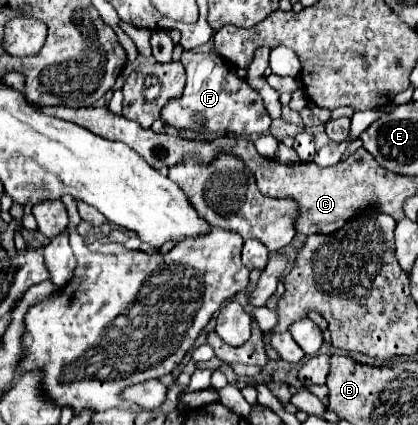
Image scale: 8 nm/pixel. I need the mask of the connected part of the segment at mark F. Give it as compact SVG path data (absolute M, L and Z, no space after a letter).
M184 50L180 62L186 68L186 88L180 98L170 98L160 112L160 120L176 130L192 130L202 136L234 134L258 136L268 132L272 120L262 104L260 94L236 74L236 66L214 52Z

